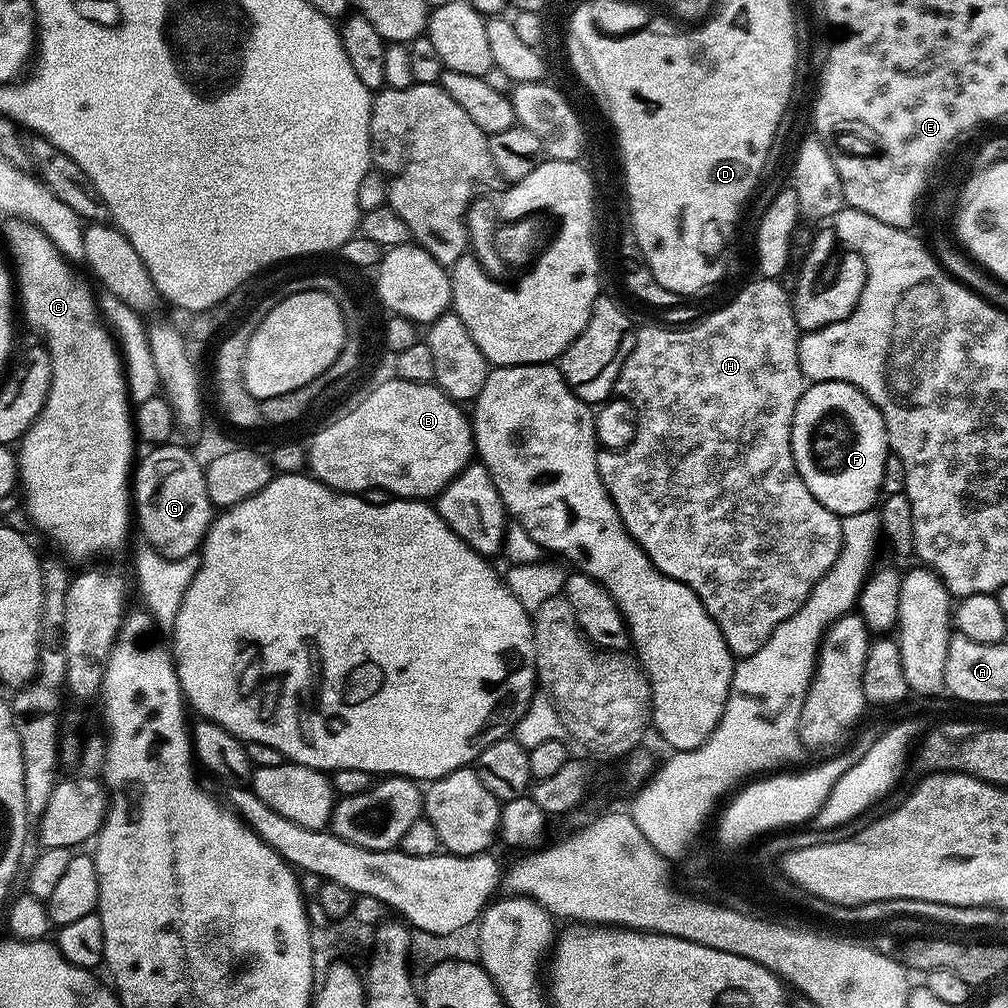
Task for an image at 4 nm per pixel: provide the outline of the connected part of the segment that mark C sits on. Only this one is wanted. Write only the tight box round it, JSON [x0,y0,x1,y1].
[4,219,138,561]

